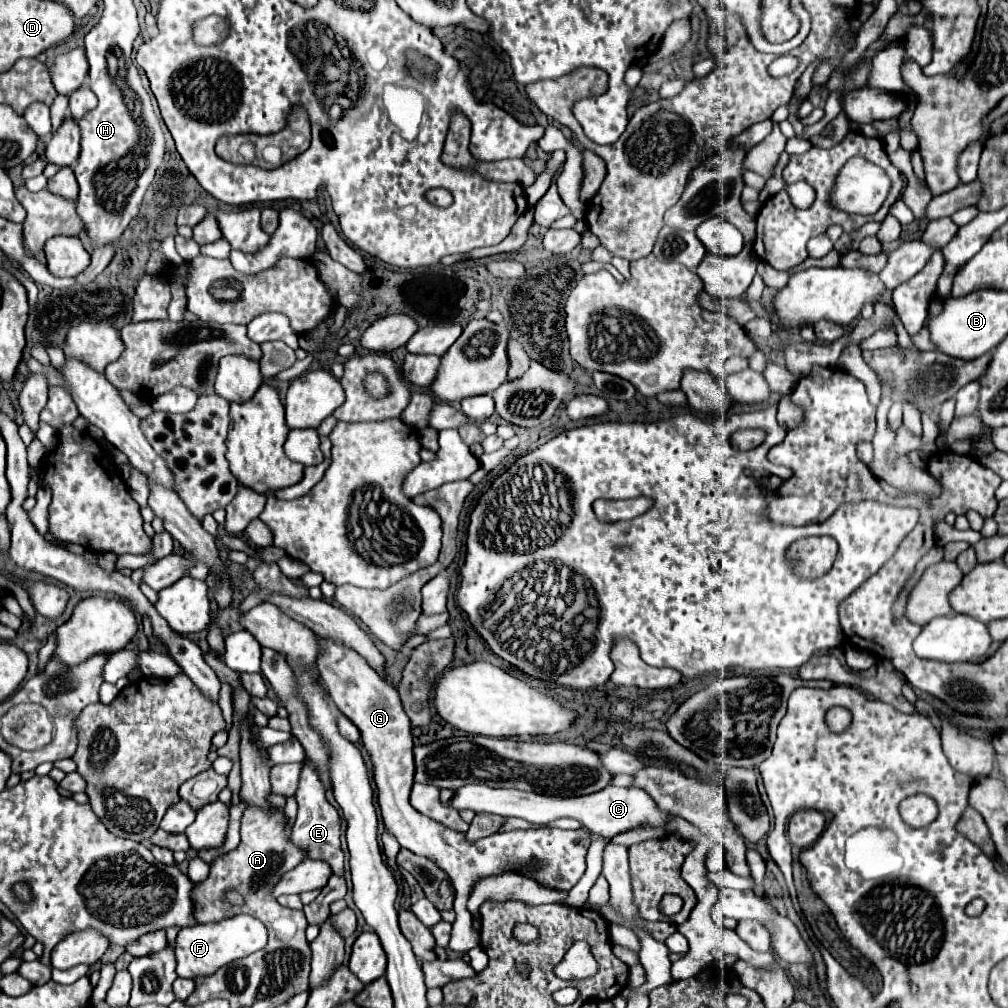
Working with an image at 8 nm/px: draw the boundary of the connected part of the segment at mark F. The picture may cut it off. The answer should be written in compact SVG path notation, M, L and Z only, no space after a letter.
M233 916L225 918L221 922L207 922L207 924L195 924L189 928L183 928L175 940L175 956L177 956L177 974L181 978L199 978L215 974L217 968L237 960L245 958L257 950L261 950L267 944L267 930L265 926L255 920L253 916Z

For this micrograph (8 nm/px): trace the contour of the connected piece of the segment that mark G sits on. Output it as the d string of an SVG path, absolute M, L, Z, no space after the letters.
M319 638L321 656L317 660L321 680L327 688L329 698L337 708L359 728L361 744L371 756L373 778L377 784L377 804L381 808L385 830L395 836L395 840L417 856L433 860L451 880L455 888L457 918L451 930L449 948L453 952L465 954L473 948L479 934L471 928L471 912L467 910L467 900L475 884L485 876L495 876L503 872L517 872L527 876L541 886L555 890L571 890L579 878L585 874L585 856L589 848L589 832L579 830L559 830L559 828L539 828L539 830L513 830L505 834L491 834L469 842L463 832L449 830L439 822L425 818L409 804L409 792L413 786L413 740L411 724L405 716L397 690L387 684L359 654L345 646L337 646L333 640Z

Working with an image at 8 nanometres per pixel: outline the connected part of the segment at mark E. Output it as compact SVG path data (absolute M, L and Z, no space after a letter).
M309 760L303 762L295 800L299 804L299 812L297 812L291 840L307 852L307 858L325 860L331 866L333 874L343 874L343 850L341 850L341 842L339 842L341 818L339 818L339 812L327 802L325 788L323 788L323 784L321 784L321 780L319 780L319 776Z

